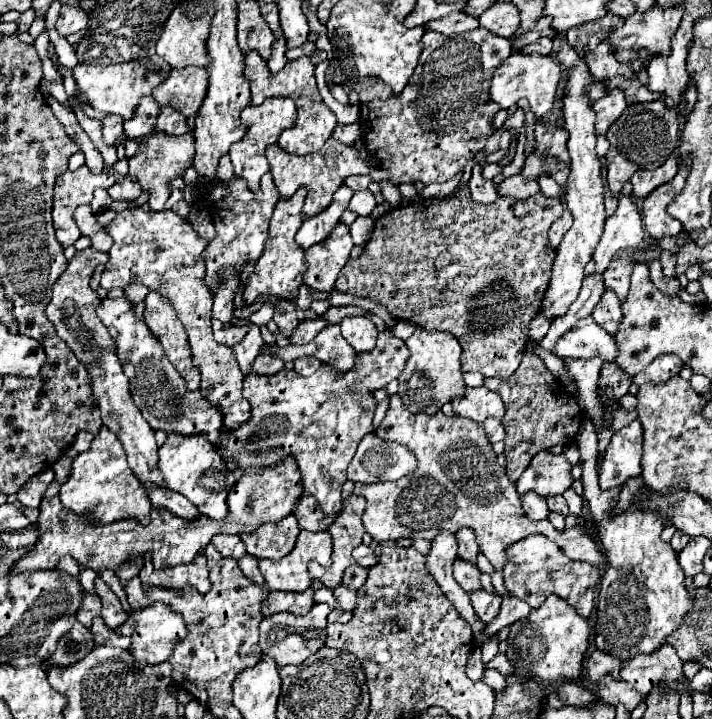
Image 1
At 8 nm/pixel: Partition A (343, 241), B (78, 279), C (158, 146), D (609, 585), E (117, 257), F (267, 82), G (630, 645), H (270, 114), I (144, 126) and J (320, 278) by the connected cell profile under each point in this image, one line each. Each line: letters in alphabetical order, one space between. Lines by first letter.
A J
B
C
D G
E
F
H
I

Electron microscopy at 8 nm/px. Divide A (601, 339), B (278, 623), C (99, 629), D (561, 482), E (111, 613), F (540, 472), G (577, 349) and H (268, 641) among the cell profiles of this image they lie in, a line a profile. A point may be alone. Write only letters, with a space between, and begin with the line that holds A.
A G
B H
C
D F
E

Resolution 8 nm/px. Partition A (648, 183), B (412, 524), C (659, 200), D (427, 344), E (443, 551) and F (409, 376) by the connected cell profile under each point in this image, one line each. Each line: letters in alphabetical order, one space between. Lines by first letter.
A
B
C
D F
E

